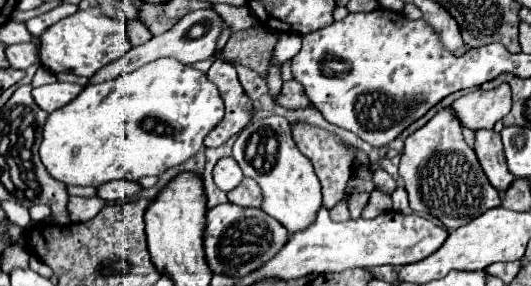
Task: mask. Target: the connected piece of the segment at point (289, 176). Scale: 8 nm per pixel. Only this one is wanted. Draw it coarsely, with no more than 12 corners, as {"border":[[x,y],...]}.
{"border":[[282,116],[250,122],[232,158],[290,234],[322,204]]}

